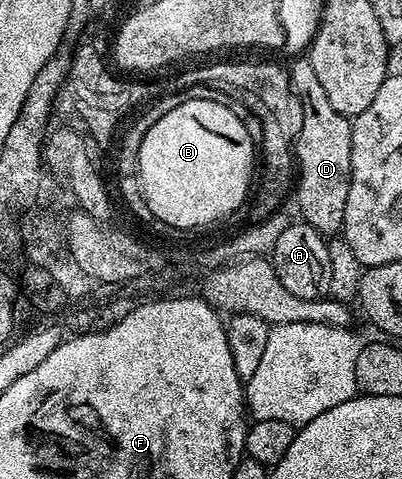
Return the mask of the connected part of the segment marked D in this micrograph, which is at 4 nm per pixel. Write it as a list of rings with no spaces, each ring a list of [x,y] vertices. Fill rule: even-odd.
[[[295,58],[291,61],[292,94],[300,102],[303,117],[301,132],[293,144],[297,161],[297,187],[293,197],[299,203],[302,223],[324,234],[335,234],[343,227],[345,202],[351,185],[351,120],[333,110],[310,59]]]

